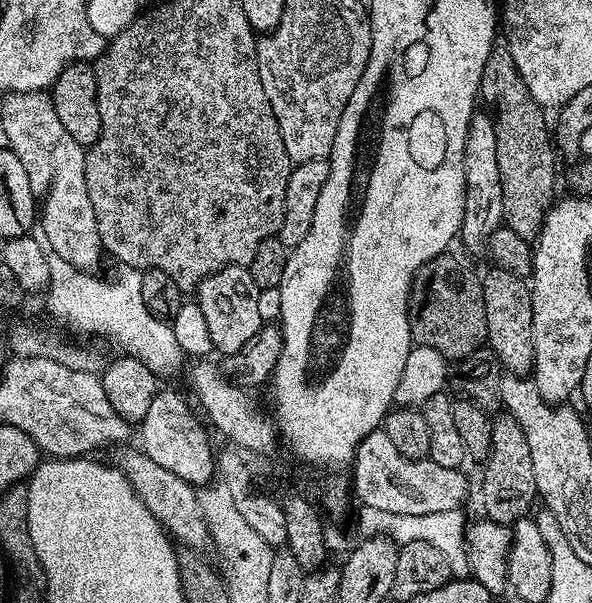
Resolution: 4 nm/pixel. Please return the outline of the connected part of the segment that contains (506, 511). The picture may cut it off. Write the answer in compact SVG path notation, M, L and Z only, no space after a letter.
M507 414L493 419L490 430L490 450L488 459L483 461L484 477L480 480L480 500L484 503L483 515L495 523L515 525L517 520L529 515L528 507L537 503L536 483L534 482L534 462L530 462L530 446L522 426Z

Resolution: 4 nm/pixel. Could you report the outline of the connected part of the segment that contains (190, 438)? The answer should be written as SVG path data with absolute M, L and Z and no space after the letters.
M157 391L154 402L150 402L150 410L146 410L146 418L138 425L140 431L138 444L146 455L154 462L158 462L159 466L178 474L178 478L182 478L190 485L201 486L200 484L206 483L211 476L214 476L217 471L217 461L214 459L212 444L208 441L209 429L202 423L193 405L189 404L176 392Z

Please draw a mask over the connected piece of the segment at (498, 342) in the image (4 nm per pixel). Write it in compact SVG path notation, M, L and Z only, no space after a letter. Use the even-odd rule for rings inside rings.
M492 266L488 273L483 274L481 288L486 306L487 347L499 358L505 373L527 377L533 371L534 362L534 310L529 281L523 276L514 275L510 270Z

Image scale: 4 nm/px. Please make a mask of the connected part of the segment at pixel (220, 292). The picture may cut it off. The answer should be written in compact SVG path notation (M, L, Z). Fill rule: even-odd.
M238 264L210 274L200 283L198 303L206 318L207 329L210 330L210 342L217 353L220 351L224 356L233 356L236 352L244 351L250 338L259 336L262 327L258 314L260 289L254 282L251 271Z

